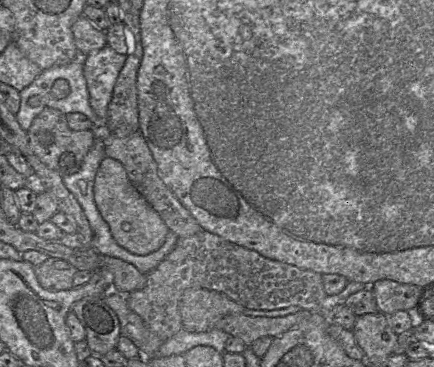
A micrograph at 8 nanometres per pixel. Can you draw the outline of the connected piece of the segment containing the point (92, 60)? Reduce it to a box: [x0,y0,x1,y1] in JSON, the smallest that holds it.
[82,45,126,121]

